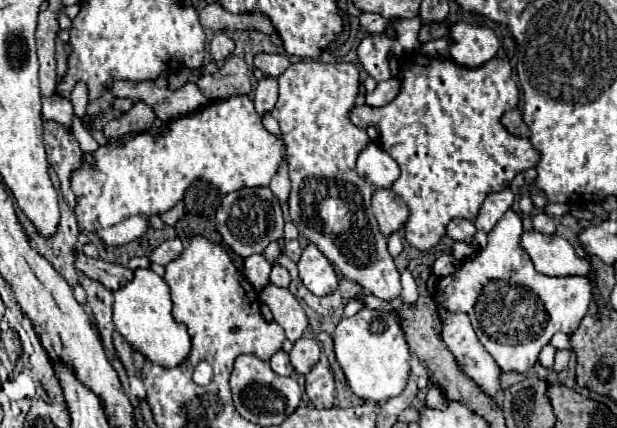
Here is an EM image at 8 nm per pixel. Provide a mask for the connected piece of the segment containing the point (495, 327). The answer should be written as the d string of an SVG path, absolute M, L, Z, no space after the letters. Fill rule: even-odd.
M507 210L505 216L489 232L487 248L481 250L475 258L465 260L455 274L441 278L437 284L439 302L443 302L451 312L465 312L471 318L477 338L483 342L485 350L495 358L503 372L527 372L529 368L535 366L541 348L549 344L549 340L557 332L573 334L579 328L579 322L587 316L595 290L595 282L589 276L565 276L561 280L533 270L531 258L519 244L521 232L523 232L521 218L513 210Z

